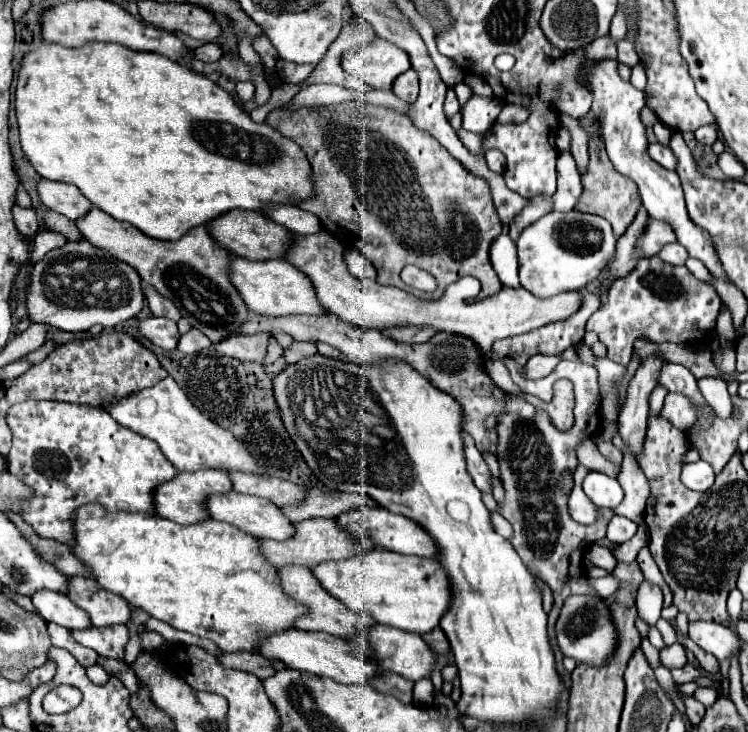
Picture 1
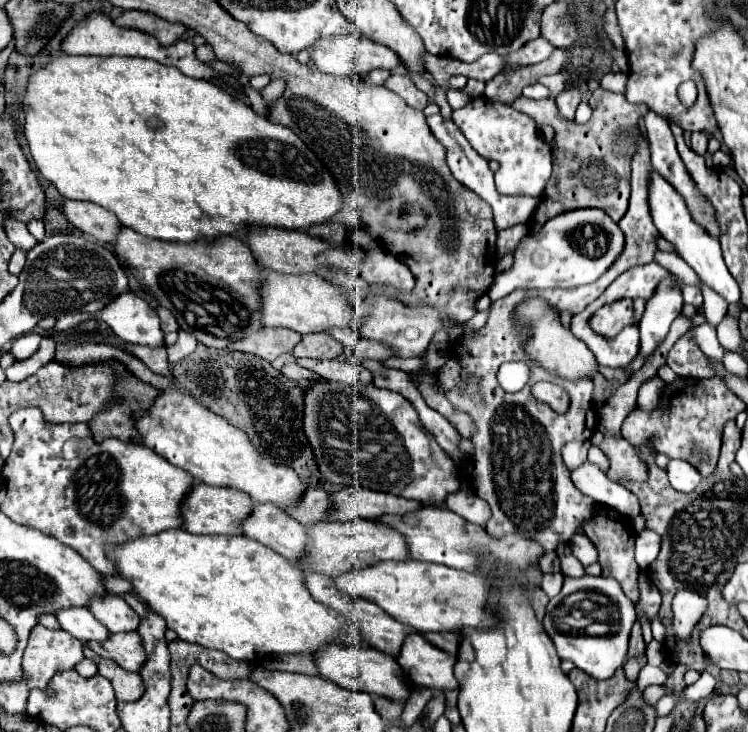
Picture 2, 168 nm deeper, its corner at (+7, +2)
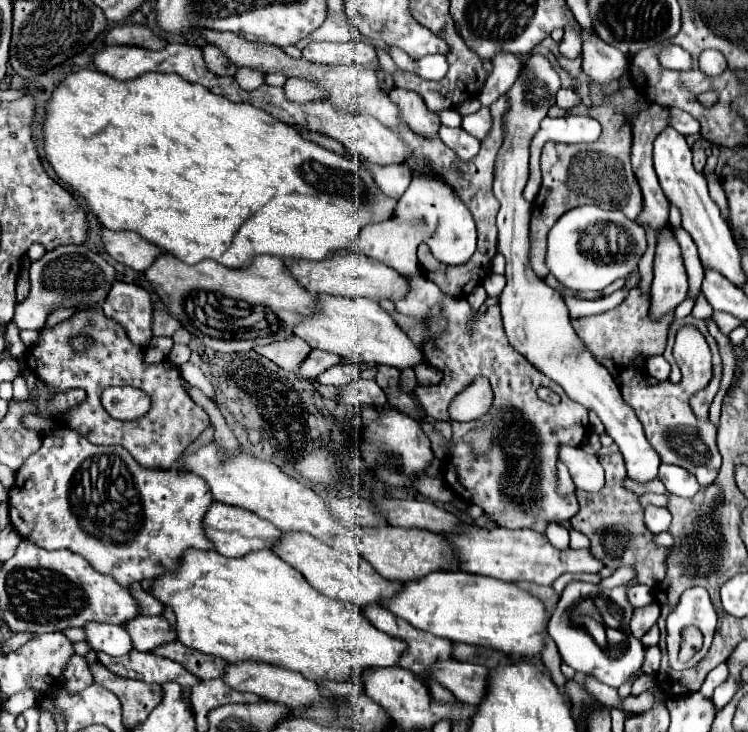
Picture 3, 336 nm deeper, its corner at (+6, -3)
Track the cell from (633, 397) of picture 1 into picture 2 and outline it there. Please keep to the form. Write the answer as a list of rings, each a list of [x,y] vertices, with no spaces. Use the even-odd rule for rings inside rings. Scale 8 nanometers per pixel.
[[[674,278],[662,280],[656,286],[656,292],[646,302],[646,310],[642,320],[638,322],[640,328],[640,352],[652,354],[656,346],[666,338],[672,320],[682,310],[682,292],[680,284]]]

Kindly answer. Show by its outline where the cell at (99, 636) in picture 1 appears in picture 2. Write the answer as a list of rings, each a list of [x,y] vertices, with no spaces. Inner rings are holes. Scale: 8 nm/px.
[[[138,632],[112,634],[108,642],[88,642],[88,646],[102,658],[112,658],[118,666],[128,672],[138,672],[146,660],[142,640]]]

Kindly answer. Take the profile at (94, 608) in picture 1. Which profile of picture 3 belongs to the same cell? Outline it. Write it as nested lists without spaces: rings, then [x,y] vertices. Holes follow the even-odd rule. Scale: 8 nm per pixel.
[[[133,617],[125,625],[131,643],[137,651],[153,651],[161,643],[177,639],[177,633],[169,627],[165,617]]]

